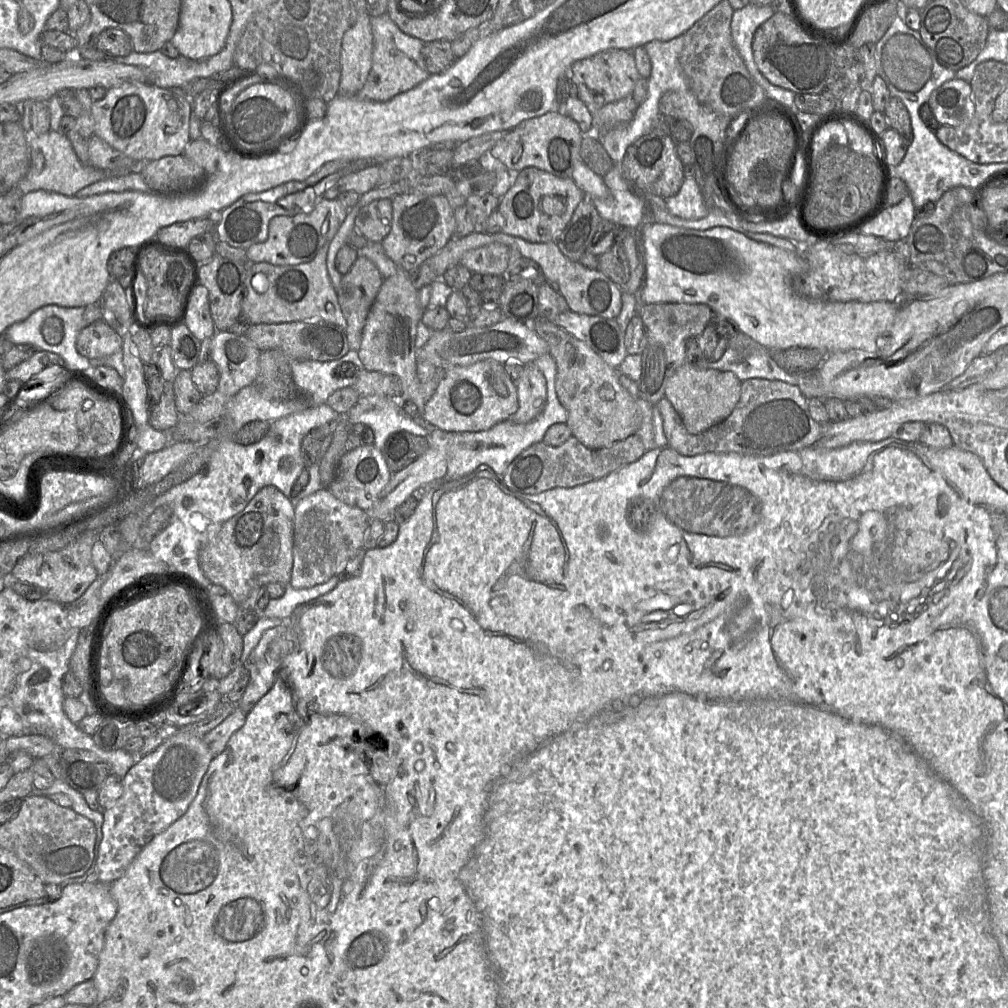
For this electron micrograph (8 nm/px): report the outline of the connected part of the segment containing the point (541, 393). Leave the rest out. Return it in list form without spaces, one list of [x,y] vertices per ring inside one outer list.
[[[535,362],[524,364],[523,372],[515,380],[519,408],[510,417],[511,421],[523,424],[535,419],[544,409],[547,401],[547,382]]]

